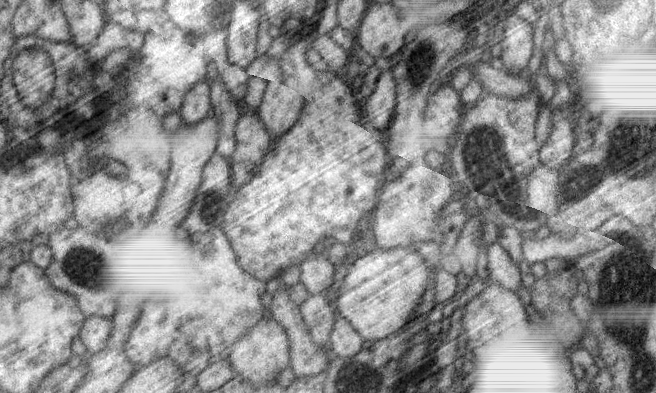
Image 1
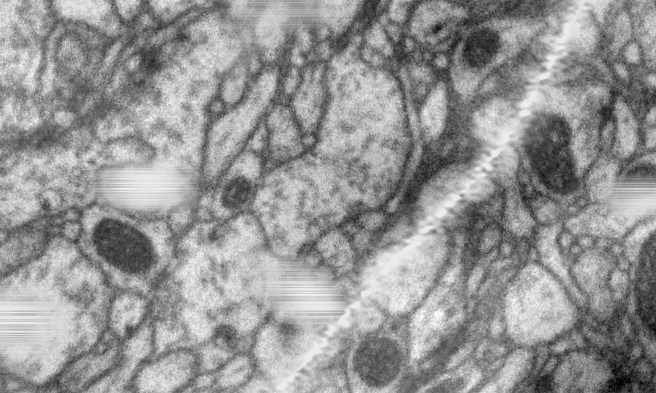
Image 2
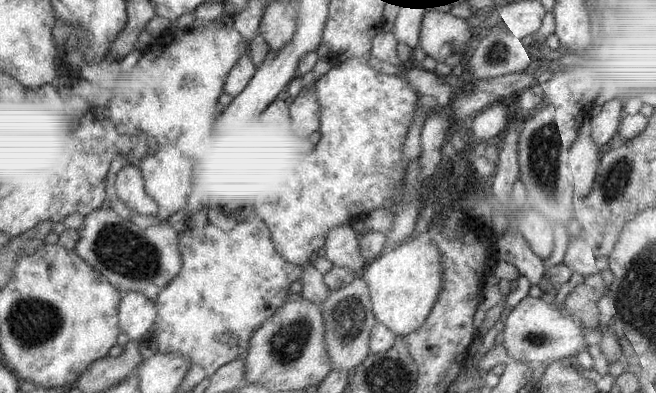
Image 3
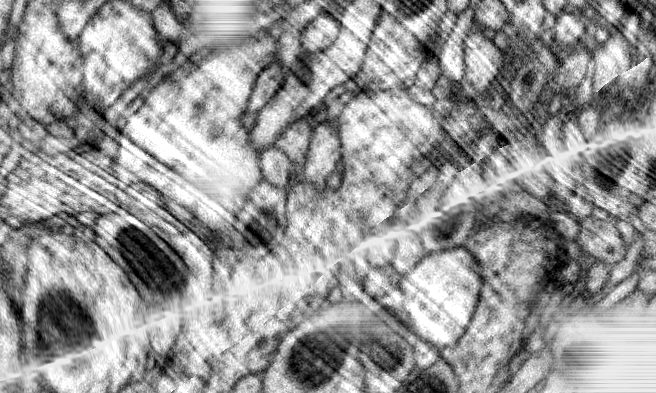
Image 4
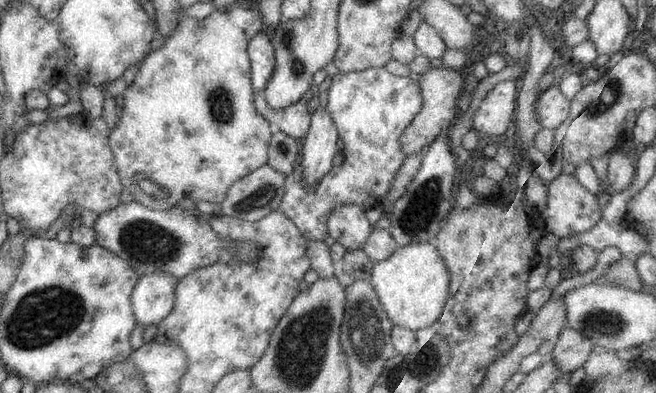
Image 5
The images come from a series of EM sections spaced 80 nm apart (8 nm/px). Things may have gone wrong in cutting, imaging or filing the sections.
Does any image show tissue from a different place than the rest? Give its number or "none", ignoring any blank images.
none

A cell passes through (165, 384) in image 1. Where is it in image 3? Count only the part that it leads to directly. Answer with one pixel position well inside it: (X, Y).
(159, 377)

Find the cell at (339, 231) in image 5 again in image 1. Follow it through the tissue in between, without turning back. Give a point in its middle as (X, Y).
(316, 273)

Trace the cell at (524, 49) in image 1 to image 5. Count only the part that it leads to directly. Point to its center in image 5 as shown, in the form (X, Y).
(609, 23)

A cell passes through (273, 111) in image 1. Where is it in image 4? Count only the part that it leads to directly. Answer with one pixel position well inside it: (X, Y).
(322, 154)

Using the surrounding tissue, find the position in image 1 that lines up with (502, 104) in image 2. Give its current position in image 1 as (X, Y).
(444, 98)

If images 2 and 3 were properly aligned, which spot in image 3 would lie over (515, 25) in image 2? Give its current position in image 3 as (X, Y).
(517, 16)

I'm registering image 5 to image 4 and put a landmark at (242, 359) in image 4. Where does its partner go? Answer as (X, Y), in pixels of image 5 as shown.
(236, 348)

